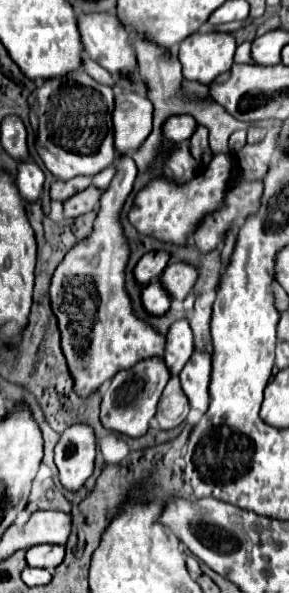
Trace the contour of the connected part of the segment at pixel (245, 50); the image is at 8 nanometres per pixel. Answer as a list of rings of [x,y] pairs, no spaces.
[[[243,42],[241,46],[237,46],[235,62],[239,62],[239,64],[255,64],[254,61],[251,60],[251,42]]]

